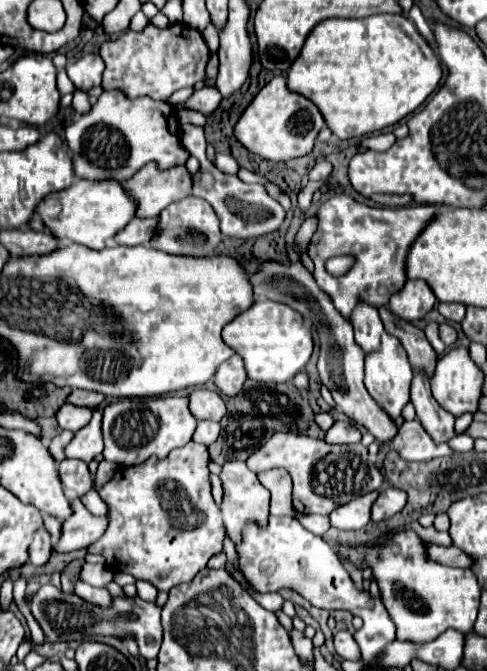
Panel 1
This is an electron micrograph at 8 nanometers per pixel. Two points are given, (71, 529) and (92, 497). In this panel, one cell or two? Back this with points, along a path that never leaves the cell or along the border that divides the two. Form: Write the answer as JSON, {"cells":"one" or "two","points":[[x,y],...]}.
{"cells":"two","points":[[80,498],[80,501],[84,504],[84,507],[86,507],[86,509],[92,515],[95,515],[96,517],[106,516]]}

